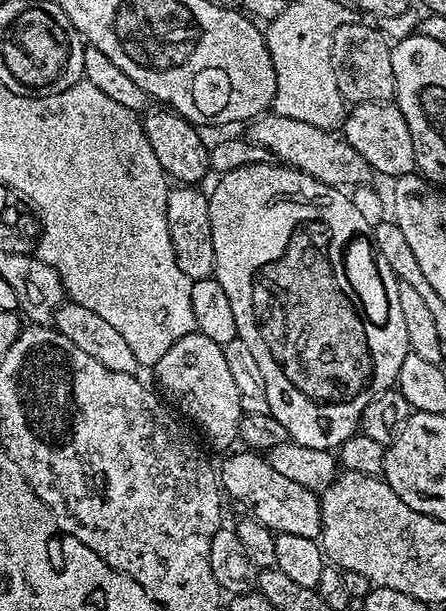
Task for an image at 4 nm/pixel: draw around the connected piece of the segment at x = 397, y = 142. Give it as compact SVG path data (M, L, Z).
M397 103L356 104L345 113L344 123L340 128L341 135L368 162L375 173L389 178L409 176L415 171L412 134L408 134L408 122L400 114Z

